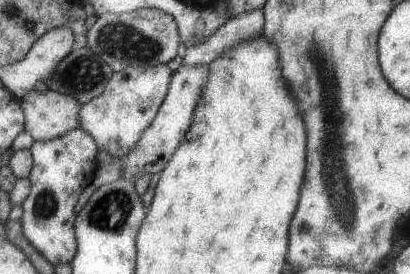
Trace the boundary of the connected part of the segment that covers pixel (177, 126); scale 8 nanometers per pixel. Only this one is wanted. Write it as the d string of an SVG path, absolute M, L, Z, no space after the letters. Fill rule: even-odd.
M182 65L173 72L168 91L161 109L158 110L157 117L150 122L150 127L142 134L138 140L137 146L132 146L132 150L116 160L120 162L122 171L120 178L126 180L138 180L144 174L161 173L174 153L177 153L178 146L181 146L182 140L186 137L186 132L190 130L190 124L193 122L194 108L197 108L198 98L202 90L206 87L210 72L208 65L204 66L186 66Z

